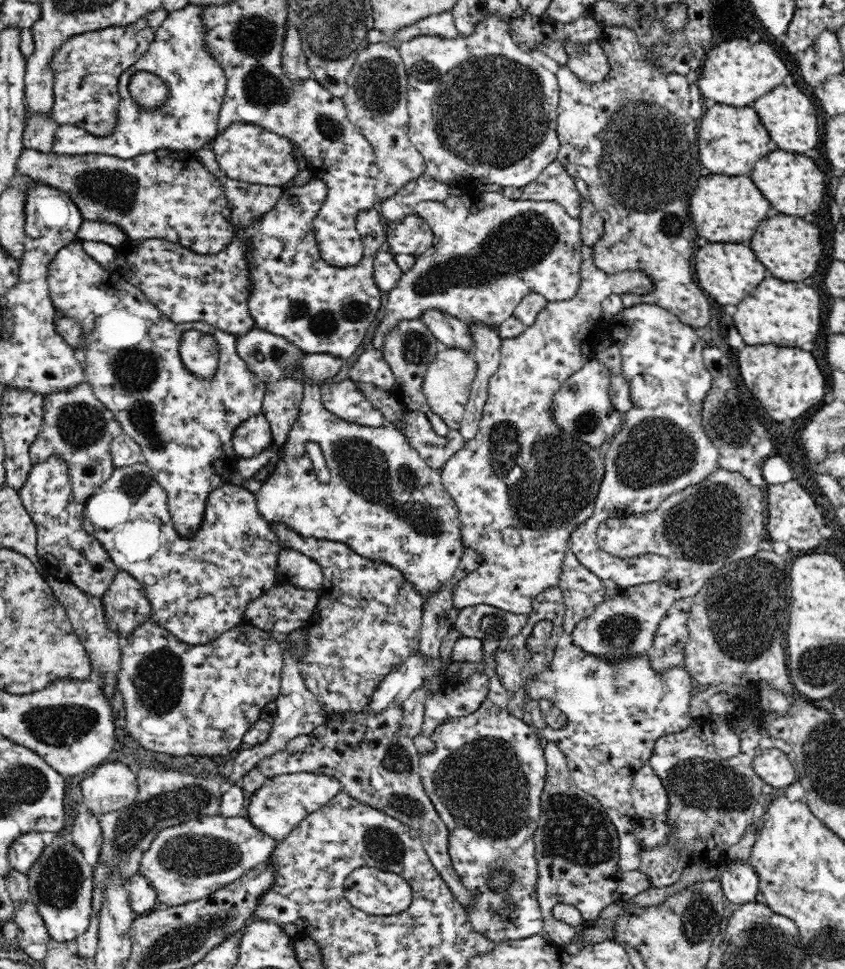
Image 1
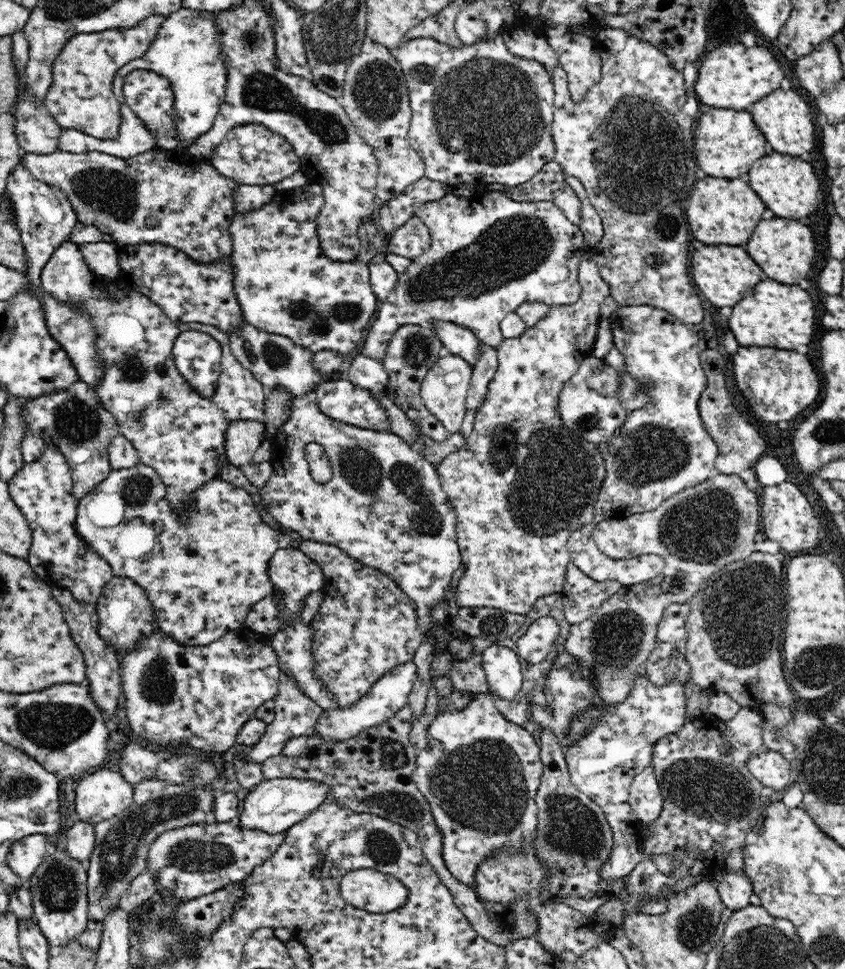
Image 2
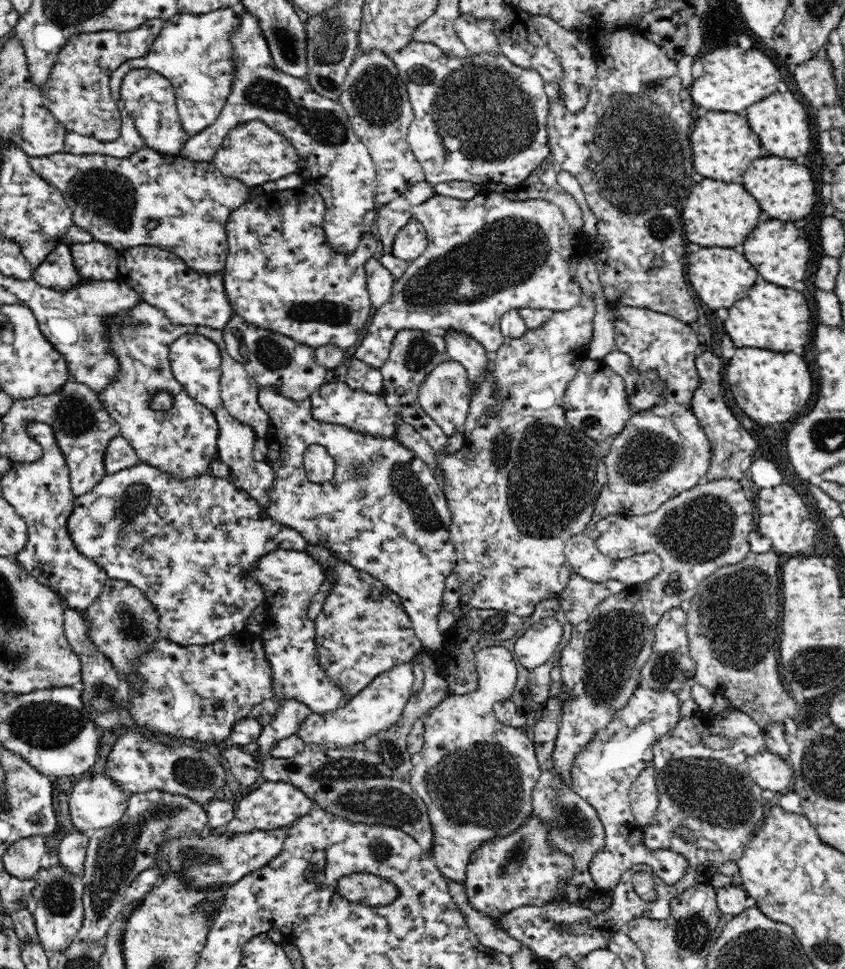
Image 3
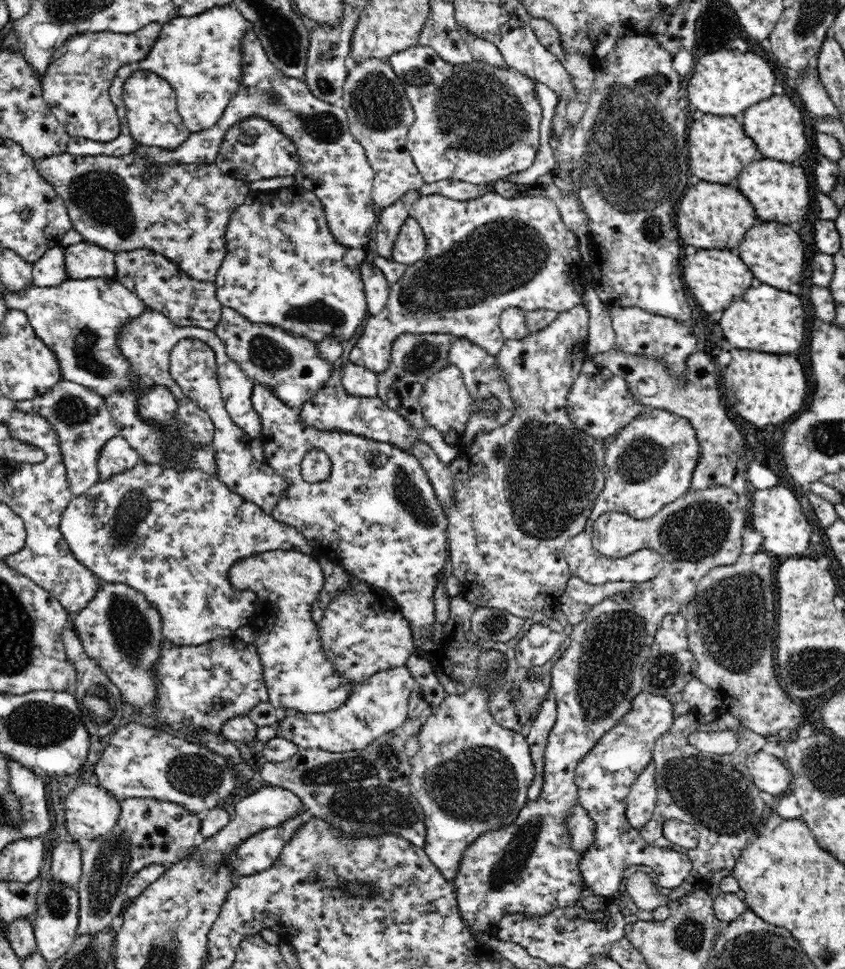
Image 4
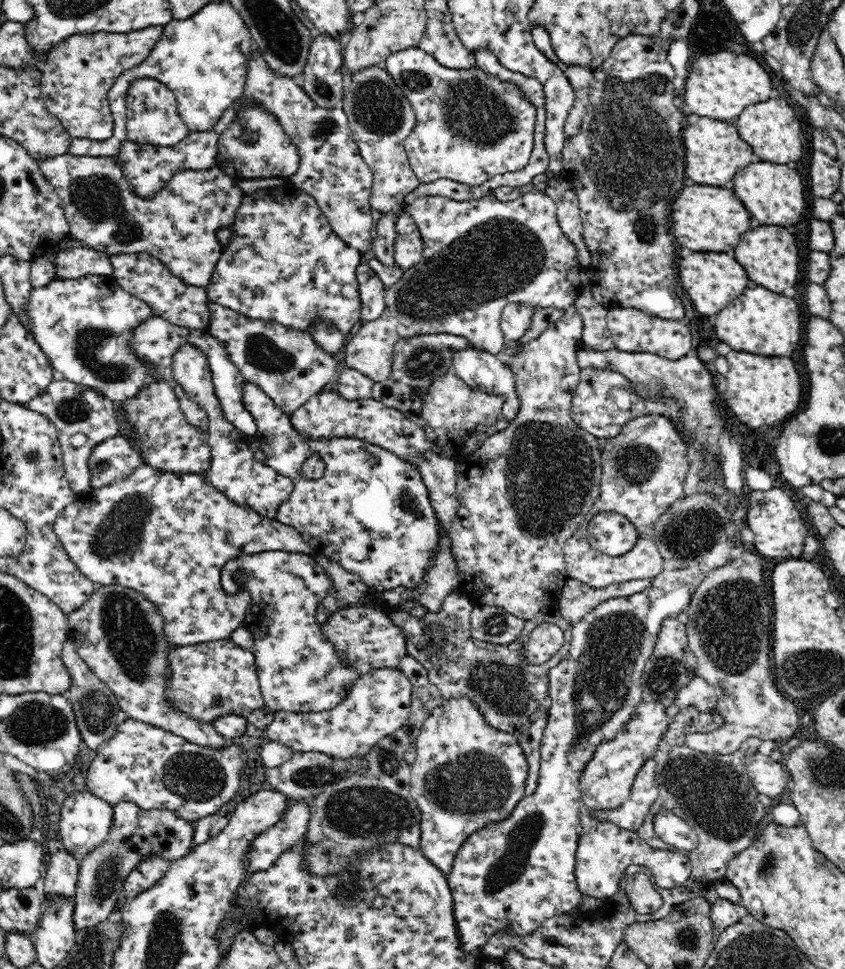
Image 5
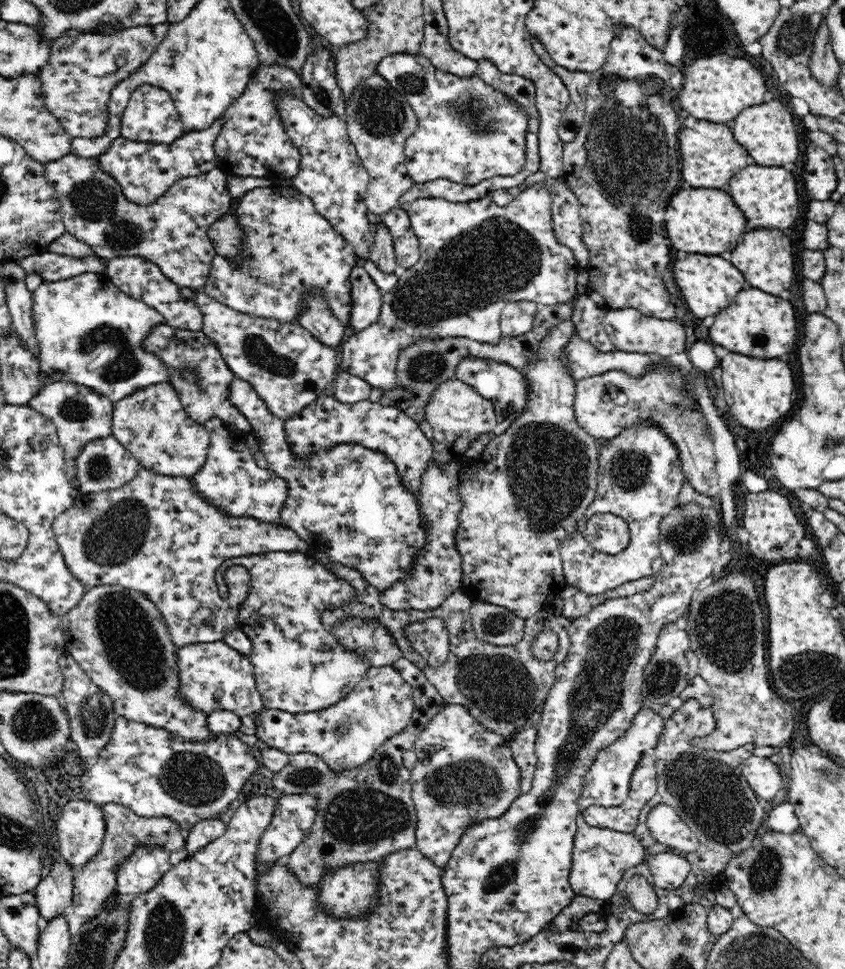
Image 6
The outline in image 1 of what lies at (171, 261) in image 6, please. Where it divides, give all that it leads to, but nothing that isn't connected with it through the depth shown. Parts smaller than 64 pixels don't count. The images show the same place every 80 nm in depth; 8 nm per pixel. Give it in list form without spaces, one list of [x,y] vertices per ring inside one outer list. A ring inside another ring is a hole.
[[[26,148],[18,158],[17,173],[30,176],[34,181],[47,182],[47,185],[68,195],[83,213],[84,221],[100,220],[118,224],[129,240],[156,237],[178,242],[196,253],[214,255],[223,252],[234,236],[228,198],[217,176],[199,162],[194,151],[162,149],[123,160],[108,155],[58,156],[52,152]]]

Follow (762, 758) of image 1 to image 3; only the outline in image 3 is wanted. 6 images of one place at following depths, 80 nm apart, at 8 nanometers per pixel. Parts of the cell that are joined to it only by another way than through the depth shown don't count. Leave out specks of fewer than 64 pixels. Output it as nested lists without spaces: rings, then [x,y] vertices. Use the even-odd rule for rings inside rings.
[[[768,751],[747,758],[749,775],[763,790],[780,792],[793,784],[793,772],[789,761]]]

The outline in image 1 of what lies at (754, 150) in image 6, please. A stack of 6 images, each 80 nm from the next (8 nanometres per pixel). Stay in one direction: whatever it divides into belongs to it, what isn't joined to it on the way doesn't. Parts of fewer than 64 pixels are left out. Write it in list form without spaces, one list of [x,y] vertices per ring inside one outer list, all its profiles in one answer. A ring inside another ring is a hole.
[[[780,84],[772,89],[772,92],[764,93],[764,96],[760,96],[750,106],[759,113],[760,121],[763,121],[764,126],[767,126],[768,133],[778,145],[778,149],[803,154],[818,146],[821,139],[820,132],[822,132],[818,128],[818,108],[796,85]]]

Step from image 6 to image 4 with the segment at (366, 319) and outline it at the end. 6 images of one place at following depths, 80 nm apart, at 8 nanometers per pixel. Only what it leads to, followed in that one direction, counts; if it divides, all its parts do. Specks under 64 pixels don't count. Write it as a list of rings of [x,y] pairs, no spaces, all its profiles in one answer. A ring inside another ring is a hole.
[[[374,263],[360,266],[363,280],[367,311],[369,316],[376,316],[386,308],[389,297],[389,285],[385,274]]]

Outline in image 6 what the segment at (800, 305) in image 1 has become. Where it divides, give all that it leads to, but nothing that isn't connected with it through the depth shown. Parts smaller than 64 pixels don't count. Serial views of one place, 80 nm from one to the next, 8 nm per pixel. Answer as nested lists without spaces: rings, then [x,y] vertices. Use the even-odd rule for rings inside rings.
[[[744,288],[726,308],[714,315],[714,323],[709,328],[710,340],[723,346],[729,352],[740,352],[744,356],[756,358],[776,358],[794,350],[798,340],[798,322],[790,301],[760,288]]]

